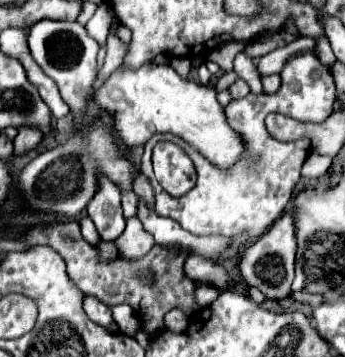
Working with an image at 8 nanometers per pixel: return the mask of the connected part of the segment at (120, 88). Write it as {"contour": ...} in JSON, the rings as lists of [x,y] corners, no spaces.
{"contour":[[[144,63],[138,69],[132,67],[118,67],[104,83],[102,87],[96,91],[94,95],[98,107],[106,113],[112,115],[112,123],[114,123],[114,131],[118,135],[118,139],[124,143],[126,149],[134,149],[144,145],[152,135],[156,133],[174,133],[182,139],[188,139],[190,145],[194,145],[206,159],[210,159],[210,163],[214,163],[216,167],[232,167],[234,161],[238,159],[238,155],[244,151],[244,143],[238,137],[238,133],[234,133],[224,117],[224,109],[220,107],[220,103],[216,101],[216,91],[210,85],[202,85],[198,81],[192,79],[182,79],[170,65],[156,65],[156,63]]]}

